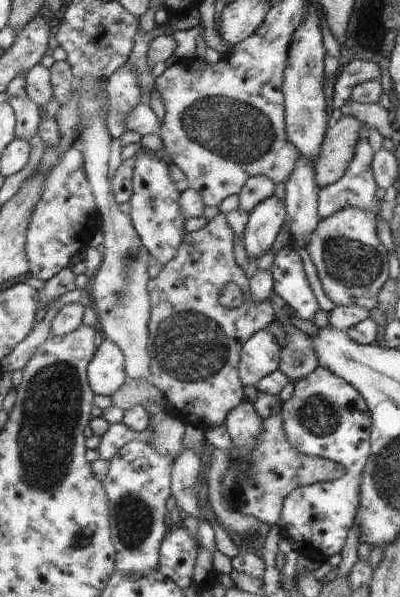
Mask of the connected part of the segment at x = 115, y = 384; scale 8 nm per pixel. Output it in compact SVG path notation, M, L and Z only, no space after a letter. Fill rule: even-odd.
M105 340L88 370L96 395L115 396L129 379L123 351L111 340Z

